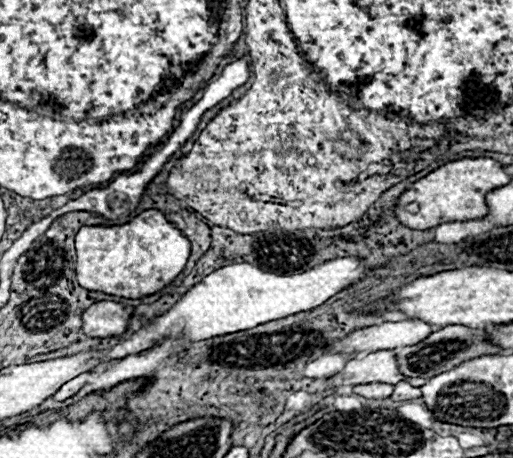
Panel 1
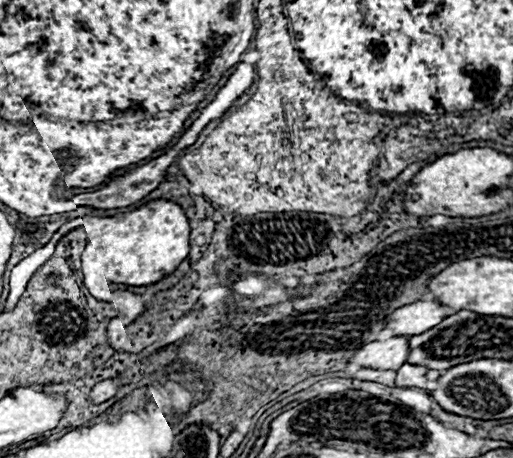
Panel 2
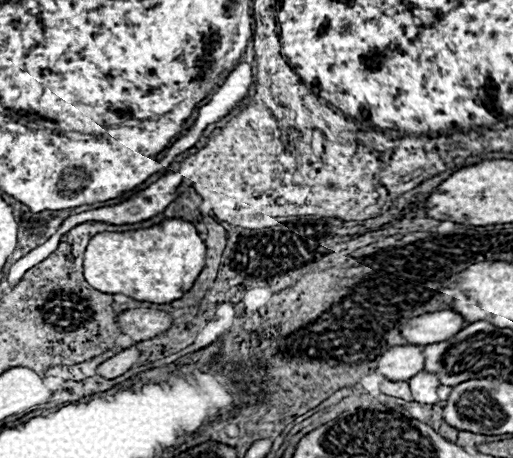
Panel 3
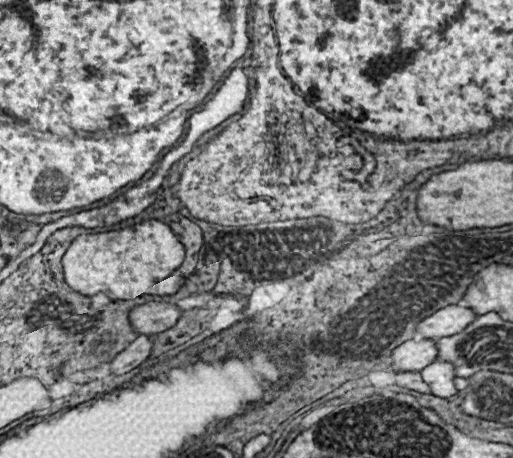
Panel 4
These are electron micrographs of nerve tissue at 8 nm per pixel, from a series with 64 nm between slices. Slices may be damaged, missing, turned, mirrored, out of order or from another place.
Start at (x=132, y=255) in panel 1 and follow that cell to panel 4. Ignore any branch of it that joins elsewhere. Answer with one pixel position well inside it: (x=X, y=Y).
(x=131, y=265)

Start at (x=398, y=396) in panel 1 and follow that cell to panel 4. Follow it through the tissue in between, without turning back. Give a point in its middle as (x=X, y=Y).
(x=440, y=375)

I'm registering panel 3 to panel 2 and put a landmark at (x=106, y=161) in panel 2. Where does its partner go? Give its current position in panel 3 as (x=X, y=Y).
(x=119, y=171)

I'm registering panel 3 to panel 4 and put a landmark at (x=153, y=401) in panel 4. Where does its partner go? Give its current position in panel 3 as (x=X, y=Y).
(x=148, y=402)

